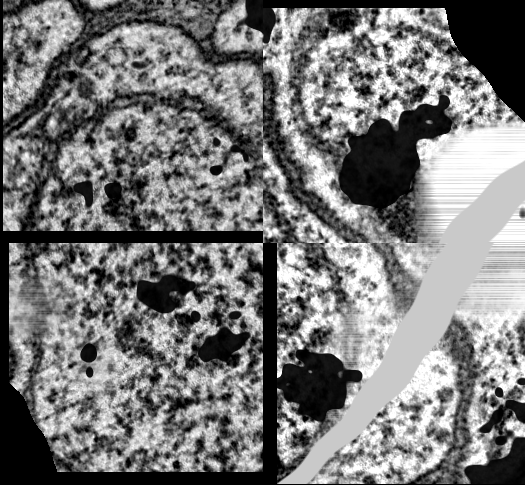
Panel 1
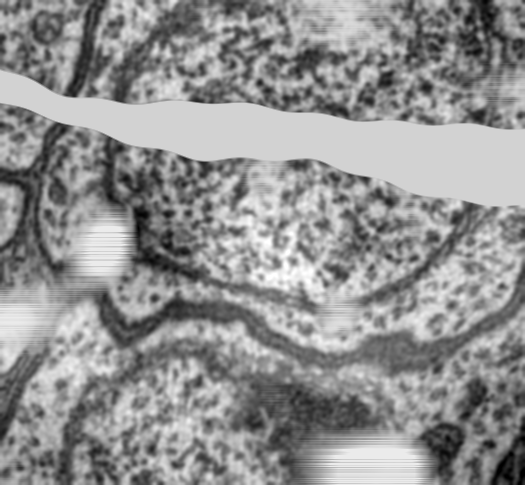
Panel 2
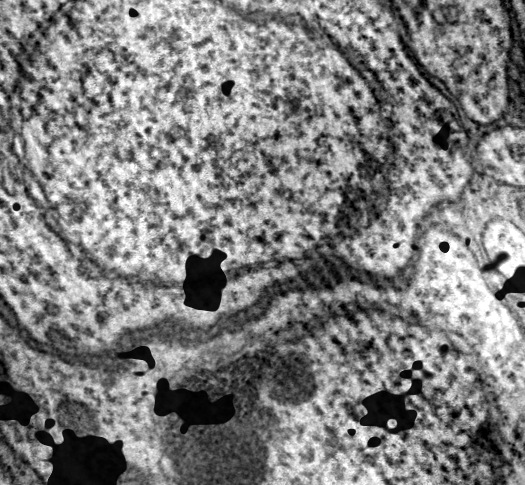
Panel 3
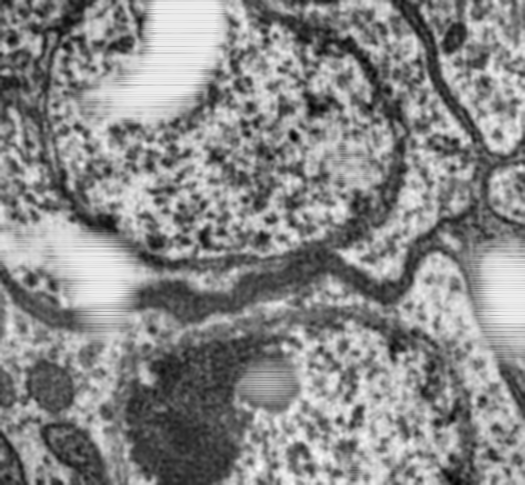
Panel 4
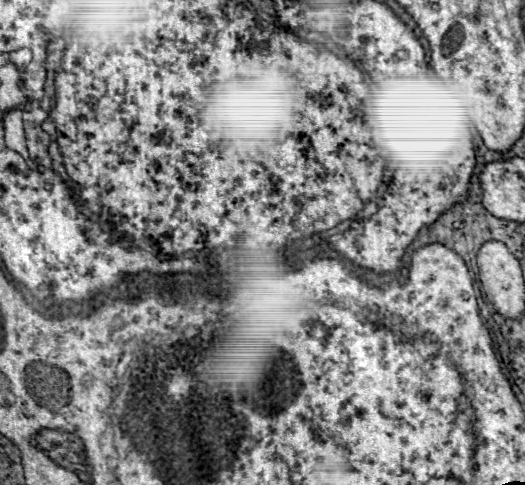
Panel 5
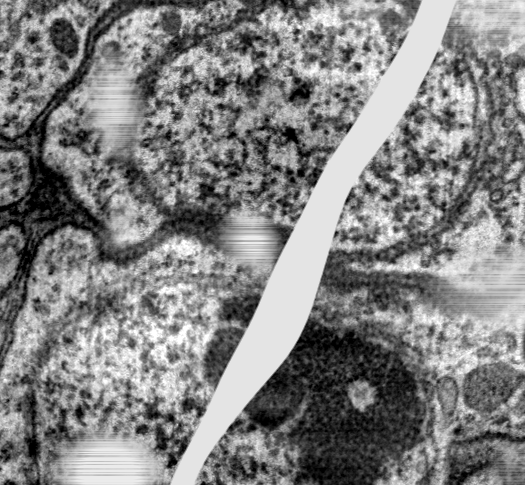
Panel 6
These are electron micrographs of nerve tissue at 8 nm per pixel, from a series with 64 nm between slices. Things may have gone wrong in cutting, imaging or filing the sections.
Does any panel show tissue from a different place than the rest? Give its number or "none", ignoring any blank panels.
none

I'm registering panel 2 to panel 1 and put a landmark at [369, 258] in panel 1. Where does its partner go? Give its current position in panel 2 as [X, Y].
[326, 353]

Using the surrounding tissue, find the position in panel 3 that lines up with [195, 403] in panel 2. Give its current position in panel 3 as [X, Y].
[345, 363]

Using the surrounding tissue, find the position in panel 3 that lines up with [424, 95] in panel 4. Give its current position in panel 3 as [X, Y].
[398, 71]

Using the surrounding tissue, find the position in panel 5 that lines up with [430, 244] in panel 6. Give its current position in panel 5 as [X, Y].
[109, 235]

